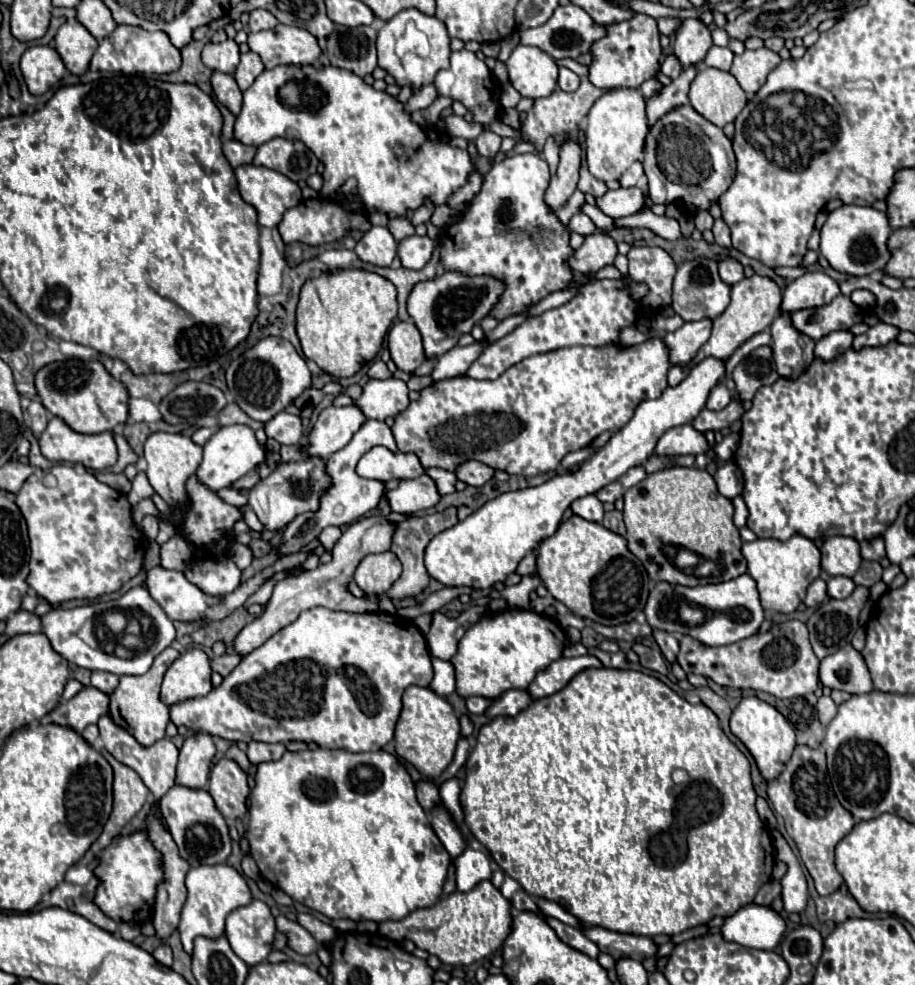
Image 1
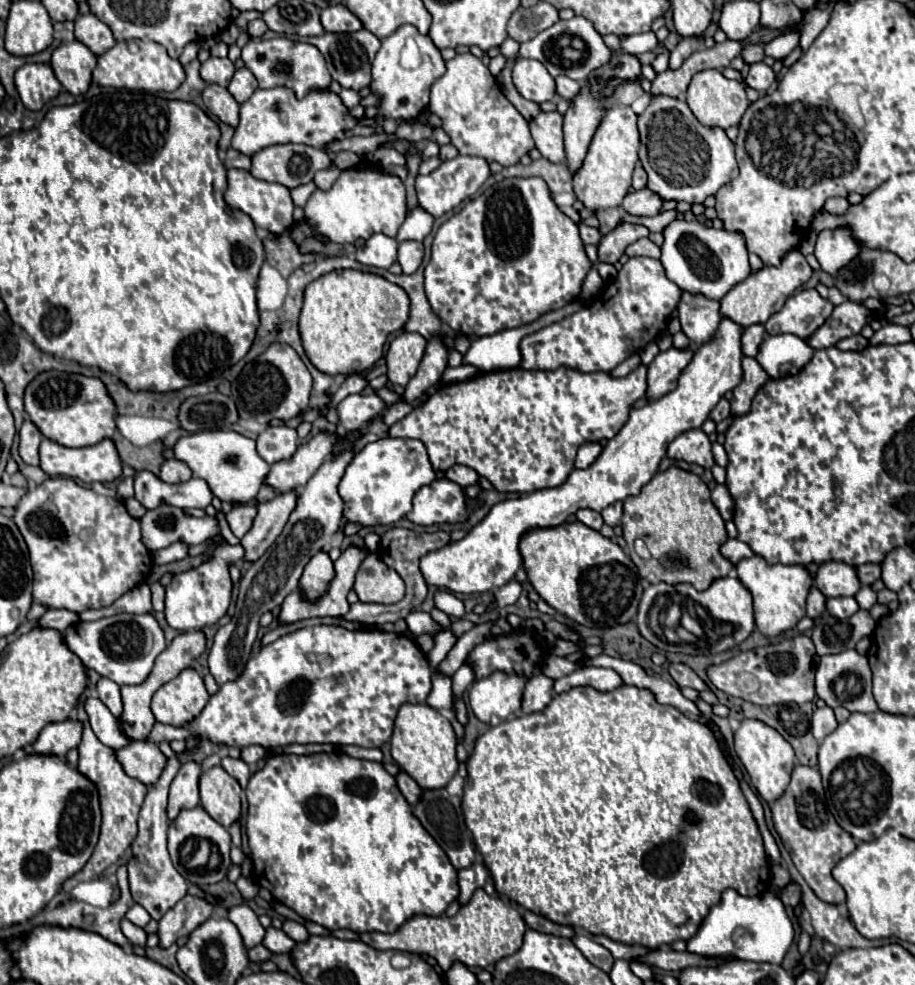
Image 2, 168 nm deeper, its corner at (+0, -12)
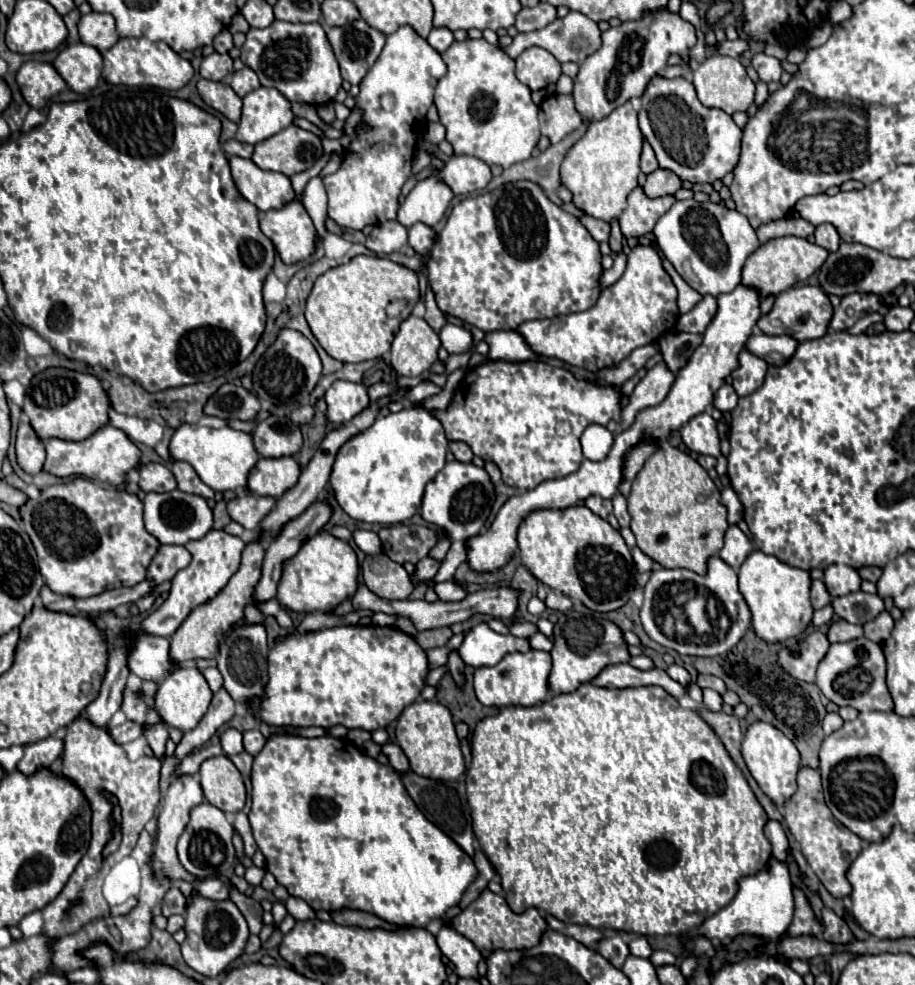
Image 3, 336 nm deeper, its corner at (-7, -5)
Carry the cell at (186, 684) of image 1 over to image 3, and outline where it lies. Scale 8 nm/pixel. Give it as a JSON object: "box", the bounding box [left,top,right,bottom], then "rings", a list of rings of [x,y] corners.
{"box":[154,668,212,732],"rings":[[[176,668],[172,674],[168,674],[164,678],[160,688],[156,690],[156,696],[154,696],[156,706],[154,708],[168,726],[174,726],[174,728],[186,732],[186,730],[192,730],[198,726],[200,718],[208,710],[210,700],[212,700],[212,690],[208,688],[206,678],[196,668]]]}

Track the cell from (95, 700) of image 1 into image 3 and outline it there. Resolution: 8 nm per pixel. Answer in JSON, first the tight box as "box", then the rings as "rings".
{"box":[18,738,64,776],"rings":[[[44,738],[40,742],[34,742],[34,744],[28,744],[24,748],[24,756],[22,760],[18,762],[18,770],[26,776],[34,774],[36,770],[42,770],[42,768],[48,768],[64,750],[64,740],[60,738]]]}

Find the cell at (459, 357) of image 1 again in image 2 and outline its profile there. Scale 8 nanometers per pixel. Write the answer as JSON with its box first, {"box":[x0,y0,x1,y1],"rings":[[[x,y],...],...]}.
{"box":[463,301,583,371],"rings":[[[573,301],[569,305],[565,305],[563,309],[545,313],[543,317],[539,317],[537,321],[517,327],[517,329],[507,329],[489,337],[479,337],[471,343],[469,351],[463,355],[463,365],[473,365],[479,371],[501,371],[501,369],[513,369],[519,365],[519,341],[529,335],[535,333],[551,323],[561,321],[563,317],[575,313],[577,309],[581,309],[583,303]]]}

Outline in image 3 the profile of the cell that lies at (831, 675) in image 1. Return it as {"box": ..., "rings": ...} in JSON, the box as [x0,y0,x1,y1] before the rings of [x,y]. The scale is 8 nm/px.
{"box":[816,636,894,712],"rings":[[[864,636],[850,642],[836,642],[830,646],[828,654],[818,666],[816,686],[834,704],[852,706],[858,712],[868,712],[868,710],[890,712],[894,708],[892,696],[886,686],[886,658],[882,646]]]}

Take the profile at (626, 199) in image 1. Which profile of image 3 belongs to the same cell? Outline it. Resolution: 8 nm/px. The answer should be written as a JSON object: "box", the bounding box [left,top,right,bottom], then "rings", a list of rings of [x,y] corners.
{"box":[644,168,682,198],"rings":[[[658,168],[652,174],[648,174],[648,180],[644,184],[644,192],[650,198],[658,198],[664,194],[674,194],[678,188],[682,188],[682,180],[678,174],[672,174],[670,170]]]}

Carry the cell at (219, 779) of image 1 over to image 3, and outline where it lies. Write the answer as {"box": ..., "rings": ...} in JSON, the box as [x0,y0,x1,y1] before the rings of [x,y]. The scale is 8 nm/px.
{"box":[200,756,246,812],"rings":[[[214,756],[200,766],[200,786],[204,798],[224,812],[238,812],[244,808],[246,790],[238,768],[228,756]]]}

